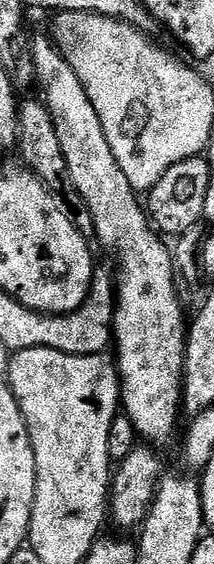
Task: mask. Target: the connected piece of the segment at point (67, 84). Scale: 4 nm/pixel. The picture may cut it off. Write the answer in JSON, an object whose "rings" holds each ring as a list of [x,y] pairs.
{"rings":[[[34,35],[31,40],[32,50],[33,68],[37,71],[37,80],[45,87],[45,93],[43,93],[45,105],[48,106],[51,118],[55,122],[55,134],[59,134],[59,146],[63,146],[63,156],[67,158],[67,168],[71,170],[71,178],[75,182],[83,202],[89,208],[89,213],[93,215],[93,231],[96,239],[99,238],[107,247],[114,248],[117,251],[117,260],[121,263],[121,276],[119,272],[119,279],[115,284],[113,335],[115,337],[115,348],[117,344],[115,363],[121,382],[121,404],[123,405],[124,415],[131,418],[131,422],[144,439],[146,436],[149,440],[165,440],[176,430],[177,411],[180,413],[183,408],[183,377],[185,374],[185,344],[187,341],[187,316],[185,320],[185,312],[181,309],[181,296],[177,293],[177,276],[179,277],[179,272],[175,267],[175,256],[173,264],[173,256],[169,253],[168,246],[164,244],[166,241],[162,239],[156,227],[151,223],[142,201],[141,204],[137,201],[140,200],[138,193],[133,191],[131,182],[127,182],[127,174],[123,174],[123,170],[119,170],[119,162],[115,162],[115,154],[111,154],[111,142],[107,142],[107,134],[103,134],[103,122],[99,122],[99,114],[95,114],[95,106],[91,106],[91,98],[87,98],[87,90],[83,90],[83,82],[79,82],[79,74],[75,74],[75,70],[71,70],[67,58],[63,58],[63,54],[57,49],[57,45],[53,43],[48,35],[37,37]]]}

